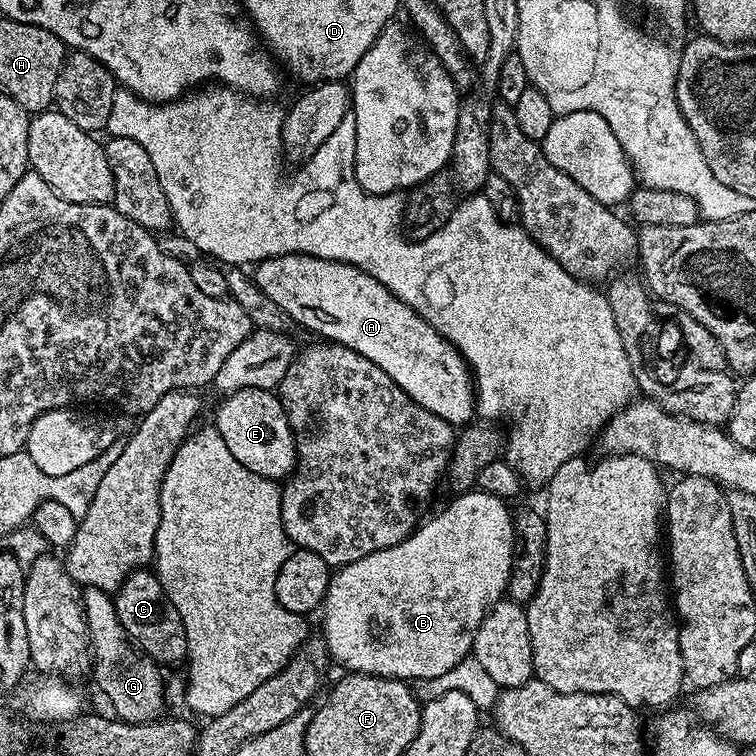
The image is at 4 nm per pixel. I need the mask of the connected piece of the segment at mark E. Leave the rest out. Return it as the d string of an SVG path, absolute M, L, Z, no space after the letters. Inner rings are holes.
M240 388L236 392L227 393L221 400L224 401L216 408L214 426L222 442L226 442L230 454L234 454L234 458L238 458L238 462L242 462L246 470L254 470L254 474L262 474L277 482L291 476L296 468L296 439L279 395L267 388Z

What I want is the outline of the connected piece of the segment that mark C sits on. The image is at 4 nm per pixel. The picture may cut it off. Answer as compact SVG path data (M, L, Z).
M155 571L131 572L114 593L118 622L123 626L129 640L143 655L161 666L183 665L186 660L184 627L178 610L166 598Z

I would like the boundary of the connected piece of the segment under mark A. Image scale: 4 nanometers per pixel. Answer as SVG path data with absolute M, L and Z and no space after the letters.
M290 254L266 258L255 265L254 279L258 287L272 296L276 305L280 306L293 319L296 326L304 327L308 332L317 332L317 337L325 341L341 344L374 362L374 366L382 366L418 406L430 410L430 414L438 414L446 423L453 426L467 426L473 423L476 416L476 389L472 378L472 369L465 362L464 356L434 326L427 324L423 318L406 302L402 302L378 278L374 278L361 268L352 264L343 264L337 260L314 258L306 254Z

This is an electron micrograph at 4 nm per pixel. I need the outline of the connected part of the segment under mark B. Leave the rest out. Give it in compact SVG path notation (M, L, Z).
M469 490L459 493L457 498L452 498L448 505L437 514L433 520L428 520L419 525L398 546L390 546L386 550L378 550L374 554L366 554L366 558L358 558L358 562L343 564L329 575L328 589L324 595L322 613L324 612L324 631L322 637L327 648L327 655L337 660L348 672L361 672L371 676L385 676L391 680L405 682L419 682L438 678L446 674L446 670L454 670L458 662L462 662L472 651L472 639L486 614L495 604L505 599L508 591L508 579L512 569L512 554L516 541L516 532L512 530L513 513L508 512L509 505L494 494L486 494L479 490Z

